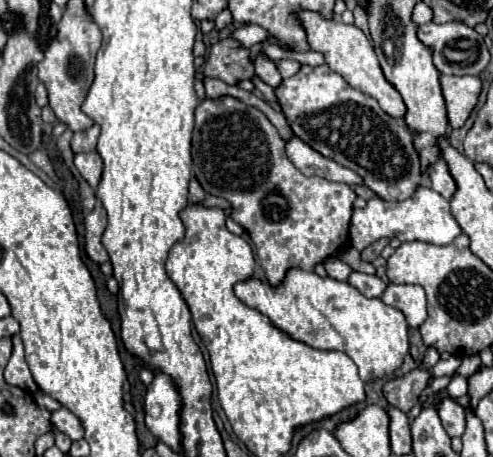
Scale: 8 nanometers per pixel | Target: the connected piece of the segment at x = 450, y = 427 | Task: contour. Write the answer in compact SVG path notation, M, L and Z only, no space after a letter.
M450 396L436 398L434 408L438 408L438 416L442 420L442 426L450 438L462 436L464 432L464 408L456 404Z

